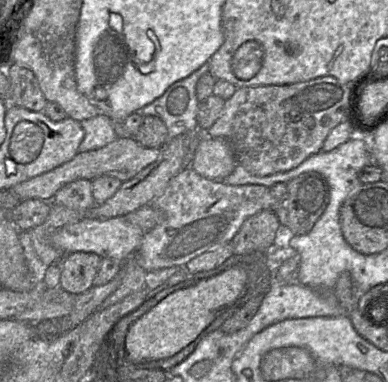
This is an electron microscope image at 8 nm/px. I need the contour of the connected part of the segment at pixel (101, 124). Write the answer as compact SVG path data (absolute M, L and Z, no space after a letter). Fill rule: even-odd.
M105 114L80 122L84 138L79 145L78 153L101 149L116 140L113 121Z

